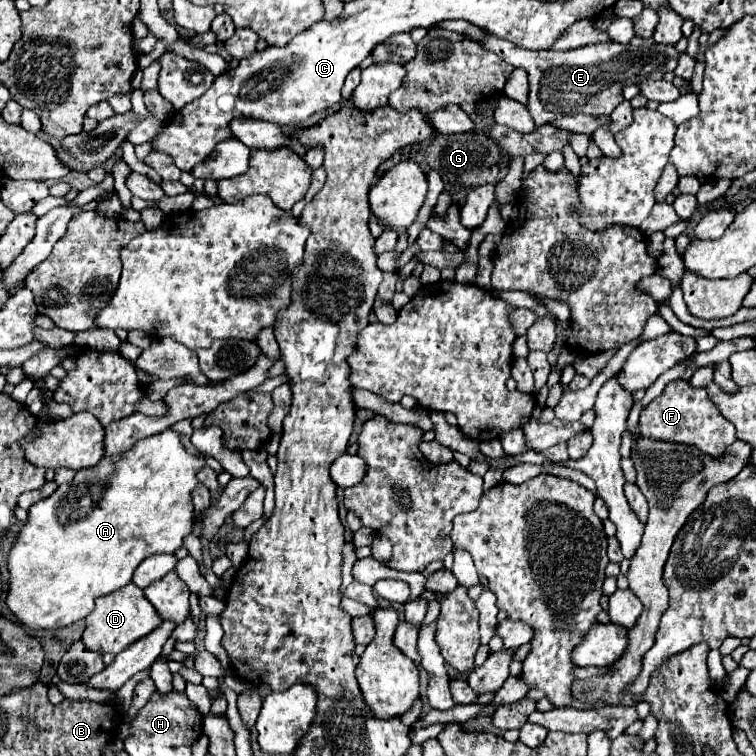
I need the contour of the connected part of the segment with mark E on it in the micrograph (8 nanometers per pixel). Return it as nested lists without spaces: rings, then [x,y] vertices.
[[[481,29],[481,31],[483,31],[483,39],[479,41],[481,47],[497,53],[509,65],[521,67],[529,73],[531,91],[529,91],[527,109],[535,121],[535,127],[551,123],[557,117],[571,117],[579,113],[609,117],[613,109],[623,101],[625,85],[631,85],[643,79],[661,79],[667,71],[673,71],[677,67],[677,55],[679,55],[679,51],[673,45],[661,45],[661,43],[655,43],[653,39],[643,39],[643,37],[633,37],[631,43],[601,43],[601,45],[587,45],[573,51],[529,51],[489,33],[487,29]]]

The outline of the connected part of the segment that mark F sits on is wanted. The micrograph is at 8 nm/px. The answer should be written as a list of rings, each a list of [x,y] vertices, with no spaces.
[[[685,379],[671,381],[659,397],[655,397],[643,411],[639,423],[641,435],[655,441],[675,441],[683,445],[693,445],[699,451],[711,457],[723,457],[725,449],[737,439],[735,427],[721,417],[721,411],[713,401],[709,401],[709,393],[703,387],[691,387]]]

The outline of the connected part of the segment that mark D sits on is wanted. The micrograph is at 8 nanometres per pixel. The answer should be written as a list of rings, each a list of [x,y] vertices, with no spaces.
[[[129,583],[121,591],[99,597],[95,601],[95,609],[89,613],[89,617],[85,617],[85,631],[81,641],[89,651],[117,655],[125,651],[129,645],[133,645],[135,641],[149,635],[159,625],[161,625],[161,619],[153,609],[153,605],[149,605],[147,597],[135,583]]]

